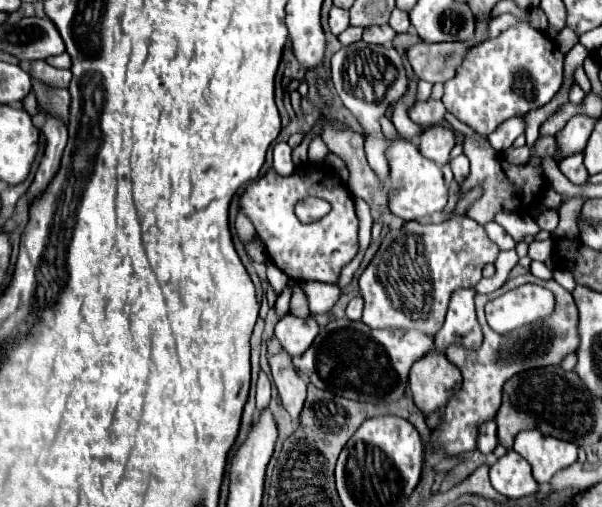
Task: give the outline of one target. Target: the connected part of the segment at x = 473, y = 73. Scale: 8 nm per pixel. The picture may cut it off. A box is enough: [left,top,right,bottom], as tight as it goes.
[443,22,563,136]

